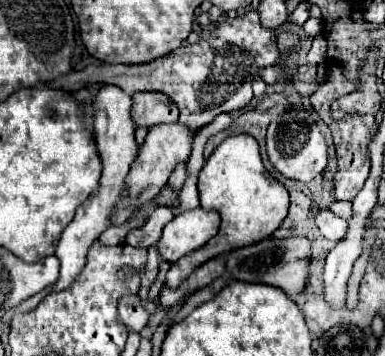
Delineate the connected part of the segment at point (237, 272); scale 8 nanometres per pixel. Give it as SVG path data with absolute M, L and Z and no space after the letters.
M289 236L281 240L267 238L259 244L239 248L227 258L227 270L233 274L235 280L279 286L287 296L297 296L307 288L309 266L311 266L311 242L305 236Z

